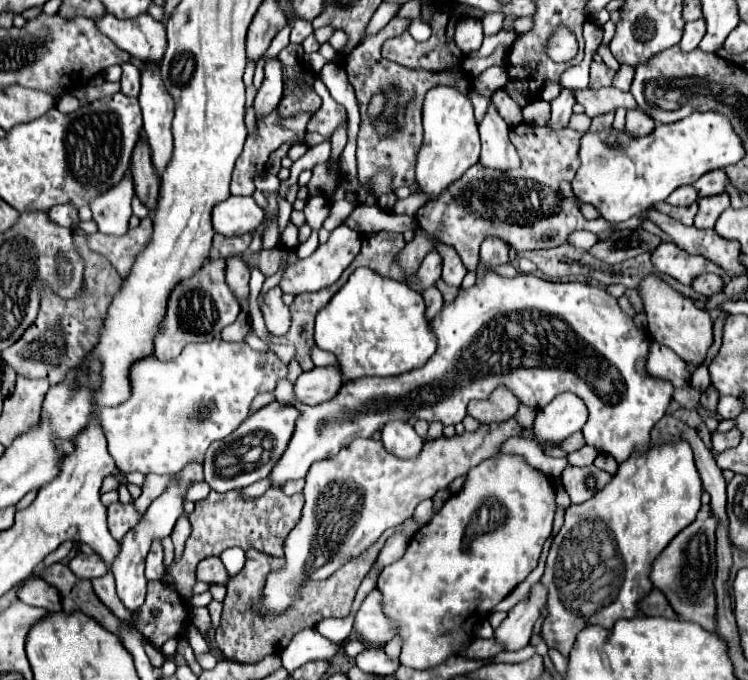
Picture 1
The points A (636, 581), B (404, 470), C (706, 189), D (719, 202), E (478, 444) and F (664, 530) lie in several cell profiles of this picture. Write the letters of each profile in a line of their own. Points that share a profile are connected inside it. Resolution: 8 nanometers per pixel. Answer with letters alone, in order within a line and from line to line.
A F
B E
C
D

